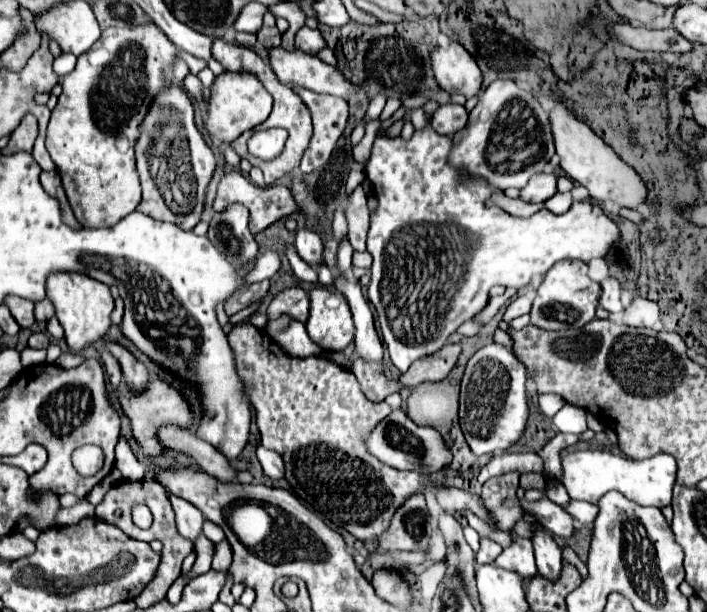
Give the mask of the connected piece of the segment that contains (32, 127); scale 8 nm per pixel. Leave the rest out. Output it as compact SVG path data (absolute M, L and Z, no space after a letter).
M26 115L22 119L22 123L10 135L10 141L2 149L2 153L4 155L12 155L12 153L20 153L20 151L32 153L32 145L34 145L36 135L38 135L38 123L36 123L34 115Z

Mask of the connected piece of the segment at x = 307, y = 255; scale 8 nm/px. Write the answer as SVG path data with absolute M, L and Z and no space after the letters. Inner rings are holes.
M298 229L294 247L306 263L310 263L310 265L322 263L322 241L316 233L312 233L308 229Z

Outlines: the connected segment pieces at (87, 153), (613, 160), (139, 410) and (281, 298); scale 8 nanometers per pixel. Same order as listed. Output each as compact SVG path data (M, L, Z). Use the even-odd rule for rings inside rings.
M156 25L106 29L96 45L78 57L76 69L62 77L62 95L52 111L46 149L58 167L70 207L80 225L110 227L140 205L134 145L138 125L150 103L170 85L178 49ZM124 133L128 149L120 151L116 139Z
M556 101L550 111L552 137L556 145L556 153L560 157L560 167L568 173L572 181L578 181L590 191L590 197L596 201L614 201L620 207L638 209L646 199L646 187L638 173L626 165L614 151L608 147L584 121L578 121L564 103Z
M150 381L148 389L142 395L136 395L136 397L132 397L132 395L126 397L128 389L124 385L118 389L118 393L120 393L120 403L122 403L124 411L126 411L126 415L132 421L134 437L142 445L142 449L144 449L146 455L158 455L158 453L164 451L164 447L156 439L156 427L158 425L162 425L162 423L174 423L174 425L180 425L180 427L188 427L190 421L192 421L188 405L186 405L182 393L176 391L176 389L172 389L164 381Z
M292 287L292 289L284 289L274 297L274 301L268 307L268 319L276 319L278 315L288 313L296 321L306 323L308 309L310 309L308 293L302 287Z

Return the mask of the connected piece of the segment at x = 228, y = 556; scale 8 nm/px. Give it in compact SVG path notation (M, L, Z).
M220 541L216 543L216 551L214 551L214 569L216 571L226 571L232 563L232 549L228 545L228 541Z

